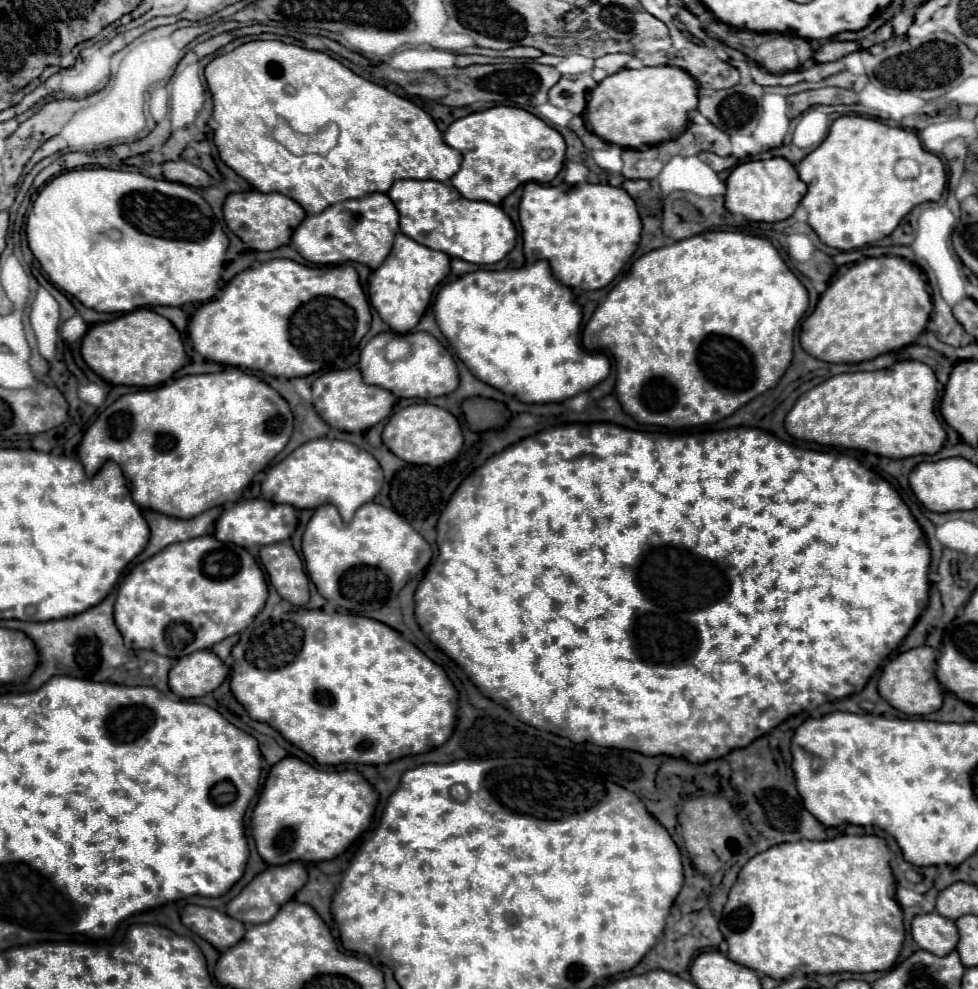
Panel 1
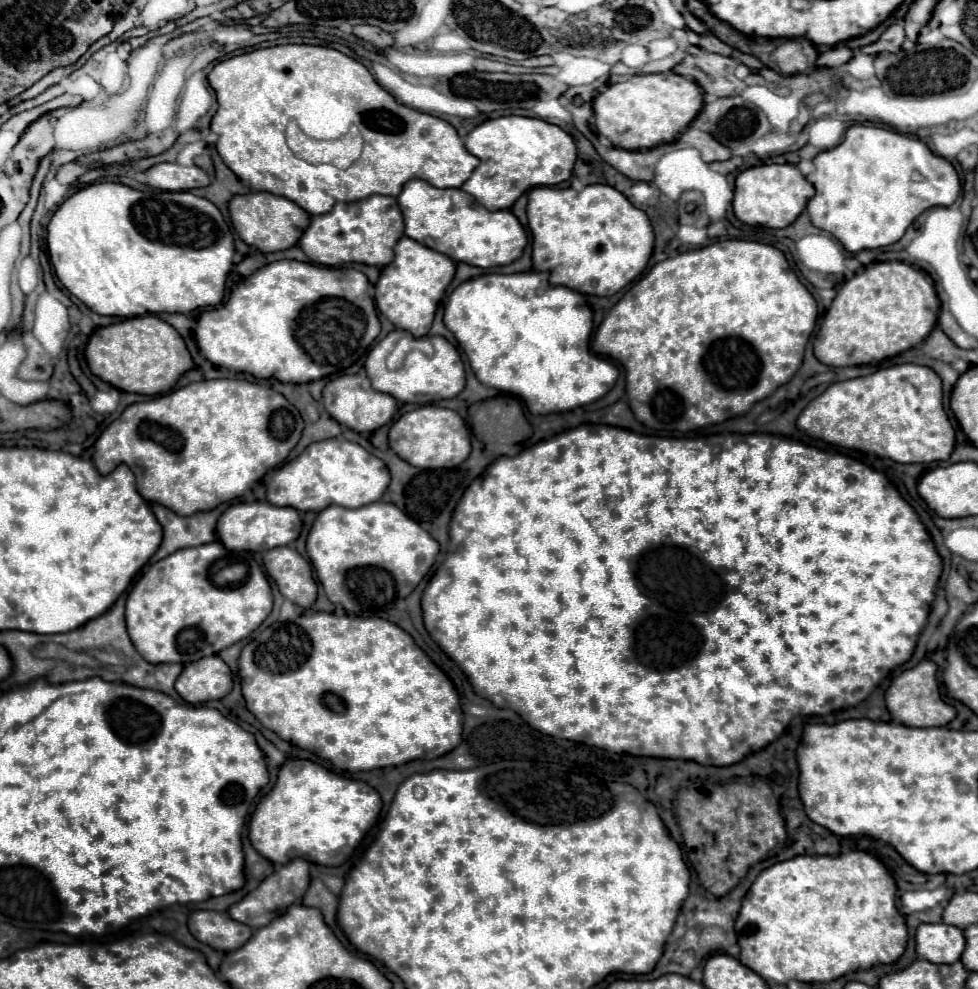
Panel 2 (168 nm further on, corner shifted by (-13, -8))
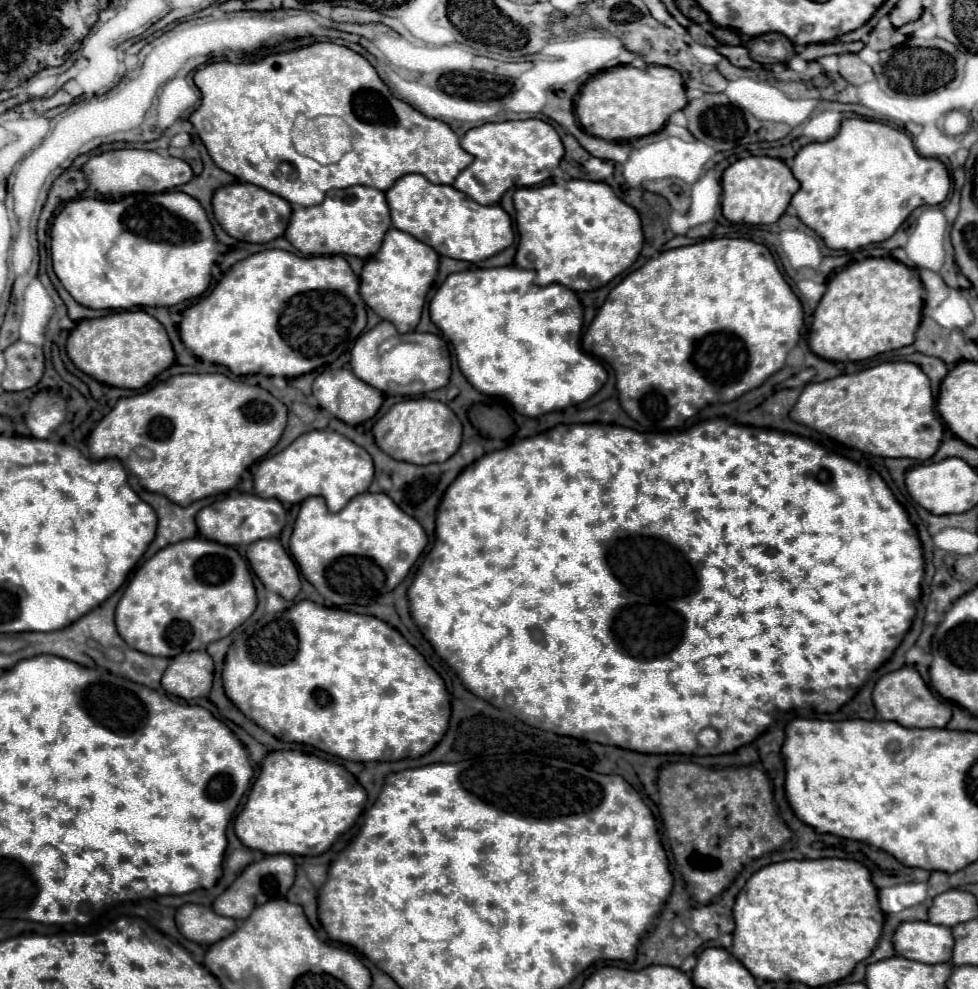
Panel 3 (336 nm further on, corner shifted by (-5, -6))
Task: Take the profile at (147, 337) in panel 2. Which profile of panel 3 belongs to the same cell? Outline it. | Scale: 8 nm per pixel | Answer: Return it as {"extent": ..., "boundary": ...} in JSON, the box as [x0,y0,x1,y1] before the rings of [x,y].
{"extent":[67,309,175,389],"boundary":[[[142,309],[114,311],[99,319],[83,319],[67,341],[71,361],[99,383],[123,389],[143,389],[175,363],[175,351],[165,327]]]}

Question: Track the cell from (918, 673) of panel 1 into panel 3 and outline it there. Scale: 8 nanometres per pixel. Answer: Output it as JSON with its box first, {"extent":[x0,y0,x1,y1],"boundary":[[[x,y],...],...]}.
{"extent":[873,667,951,727],"boundary":[[[901,667],[899,671],[887,673],[883,675],[875,689],[873,689],[873,703],[877,713],[885,719],[885,721],[895,721],[903,727],[945,727],[951,719],[951,707],[949,705],[941,705],[931,691],[927,689],[925,681],[921,679],[921,675],[917,673],[915,667]]]}

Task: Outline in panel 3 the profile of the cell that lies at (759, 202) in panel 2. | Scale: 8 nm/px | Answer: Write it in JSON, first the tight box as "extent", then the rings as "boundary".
{"extent":[723,157,799,225],"boundary":[[[747,157],[729,165],[723,173],[723,215],[733,223],[767,225],[775,223],[787,209],[791,197],[799,191],[791,169],[773,157]]]}

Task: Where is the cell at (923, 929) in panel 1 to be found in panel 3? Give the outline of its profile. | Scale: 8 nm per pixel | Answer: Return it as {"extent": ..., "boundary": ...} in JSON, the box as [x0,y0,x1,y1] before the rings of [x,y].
{"extent":[895,921,953,963],"boundary":[[[929,921],[901,923],[895,931],[895,951],[921,963],[951,963],[953,935],[949,927]]]}

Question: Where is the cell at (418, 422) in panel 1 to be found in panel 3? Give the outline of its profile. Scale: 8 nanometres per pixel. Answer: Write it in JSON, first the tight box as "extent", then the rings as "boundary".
{"extent":[373,397,461,465],"boundary":[[[417,397],[395,403],[373,425],[373,435],[377,445],[397,461],[407,461],[413,465],[443,463],[453,457],[461,445],[461,421],[445,403]]]}

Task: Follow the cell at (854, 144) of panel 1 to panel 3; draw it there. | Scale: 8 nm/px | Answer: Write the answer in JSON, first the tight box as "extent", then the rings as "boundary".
{"extent":[791,117,951,251],"boundary":[[[861,117],[845,119],[837,137],[825,143],[805,145],[795,155],[791,171],[801,183],[801,189],[791,199],[791,205],[797,209],[797,217],[811,227],[829,249],[843,251],[855,251],[859,247],[889,239],[913,209],[943,203],[951,189],[951,179],[945,165],[939,159],[919,155],[905,131]]]}

